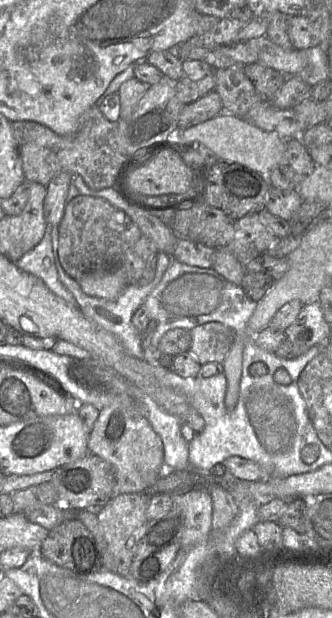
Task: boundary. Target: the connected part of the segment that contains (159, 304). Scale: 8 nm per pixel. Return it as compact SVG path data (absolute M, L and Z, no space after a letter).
M160 252L151 282L146 285L128 285L114 300L100 299L100 304L95 305L95 309L88 310L88 315L84 316L112 333L129 356L143 359L141 333L132 323L132 317L140 306L147 311L149 320L157 323L149 344L153 351L158 350L159 342L167 331L177 328L191 331L205 323L219 322L232 329L235 334L243 334L257 304L241 285L228 281L212 268L190 266Z

